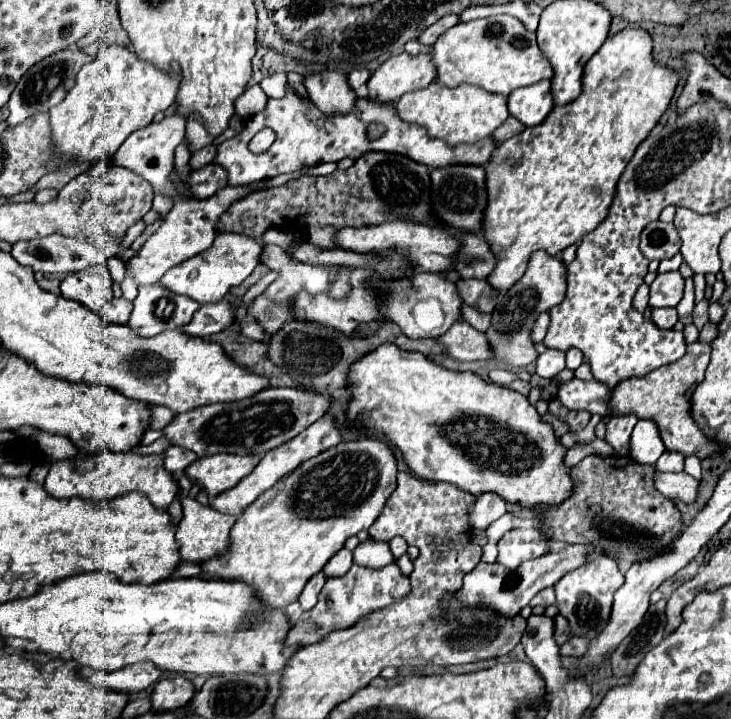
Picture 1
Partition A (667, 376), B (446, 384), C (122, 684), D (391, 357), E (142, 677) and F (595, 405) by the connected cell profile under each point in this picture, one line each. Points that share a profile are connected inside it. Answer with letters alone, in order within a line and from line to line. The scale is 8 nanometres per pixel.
A
B D
C E
F

